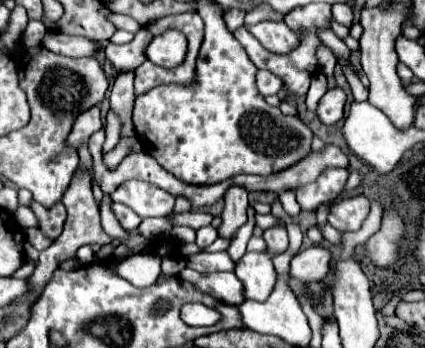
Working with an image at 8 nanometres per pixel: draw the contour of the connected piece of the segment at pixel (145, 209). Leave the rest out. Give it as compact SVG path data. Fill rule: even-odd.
M131 179L119 185L111 193L111 199L131 207L141 219L169 215L175 205L175 197L171 197L167 191L137 179Z

